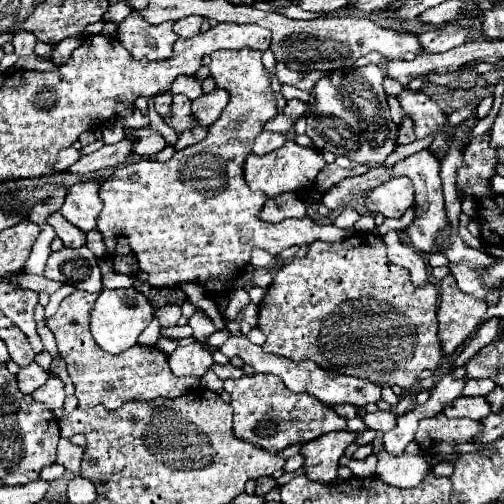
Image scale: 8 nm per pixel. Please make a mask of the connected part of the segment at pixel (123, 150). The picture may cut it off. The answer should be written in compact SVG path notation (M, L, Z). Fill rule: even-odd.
M124 137L122 141L118 141L114 145L104 145L100 151L84 155L80 161L70 165L68 171L76 173L76 175L86 175L86 173L98 171L102 167L118 167L118 165L126 163L128 157L132 155L132 143L134 143L134 139Z

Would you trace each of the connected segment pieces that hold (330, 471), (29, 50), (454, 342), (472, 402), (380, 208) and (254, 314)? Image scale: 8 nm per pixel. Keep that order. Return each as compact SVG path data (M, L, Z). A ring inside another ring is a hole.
M332 431L304 443L300 449L304 457L304 477L322 485L334 481L338 477L338 459L356 437L358 433L352 431Z
M16 33L16 37L12 39L12 45L18 57L32 55L36 47L36 37L32 37L32 33Z
M448 275L440 281L440 307L438 307L438 341L446 355L452 355L486 317L488 305L474 297L464 297L456 289L456 279Z
M458 397L456 401L452 401L452 405L446 405L444 407L444 415L446 417L452 417L452 419L462 419L462 417L468 417L468 419L484 419L492 413L492 407L490 403L484 399L484 397Z
M394 177L368 195L368 209L384 217L402 217L404 211L412 205L414 189L408 177Z
M254 303L246 305L244 309L240 309L240 317L242 317L242 321L250 323L252 327L256 327L256 323L258 323L258 307Z

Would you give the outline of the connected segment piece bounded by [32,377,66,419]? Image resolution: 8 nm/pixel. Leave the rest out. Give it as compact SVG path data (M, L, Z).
M50 377L40 389L32 393L32 397L44 405L60 419L62 417L62 405L64 405L64 383L58 377Z

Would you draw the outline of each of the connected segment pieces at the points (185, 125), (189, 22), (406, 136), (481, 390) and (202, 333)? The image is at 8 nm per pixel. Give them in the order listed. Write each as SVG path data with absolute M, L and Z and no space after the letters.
M174 95L172 105L170 105L170 117L164 117L166 125L172 127L176 133L188 131L198 125L196 117L192 117L190 111L190 99L186 95Z
M200 15L184 17L184 19L176 21L174 31L176 31L180 37L184 37L184 39L194 37L194 35L198 35L198 33L200 33L200 25L202 25L202 21L204 21L204 17L200 17Z
M402 115L398 143L412 143L412 141L414 141L414 127L412 127L412 119L410 119L408 115Z
M468 379L464 395L488 395L494 387L496 383L492 379Z
M196 309L196 313L190 317L190 327L192 327L192 335L198 339L198 341L202 341L202 339L206 339L208 335L212 335L216 329L214 329L214 325L212 325L212 319L202 311L202 309Z

